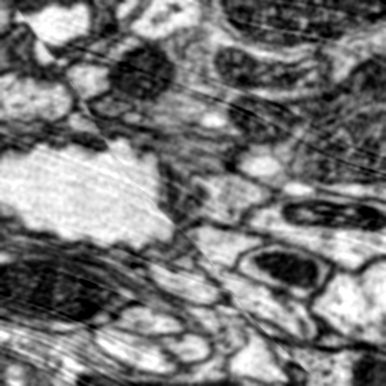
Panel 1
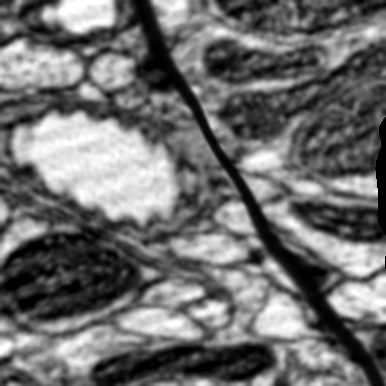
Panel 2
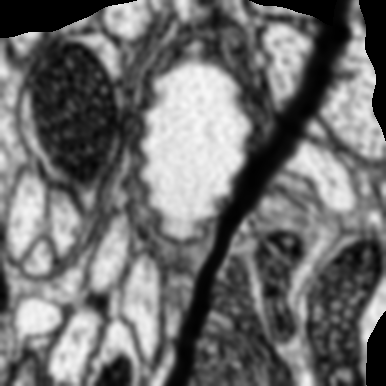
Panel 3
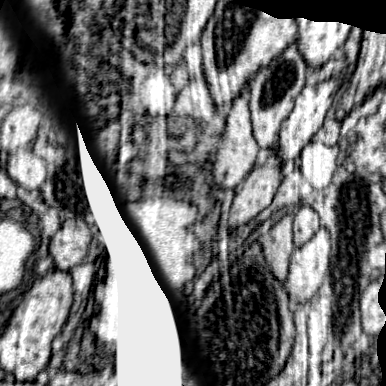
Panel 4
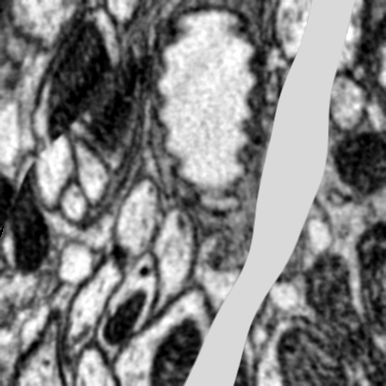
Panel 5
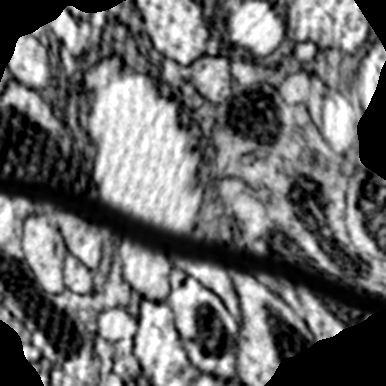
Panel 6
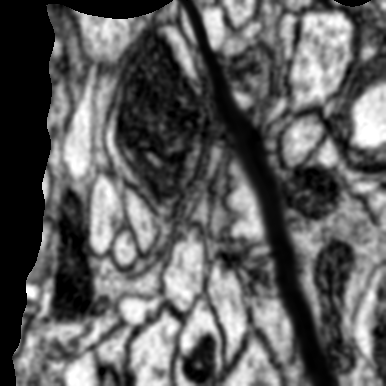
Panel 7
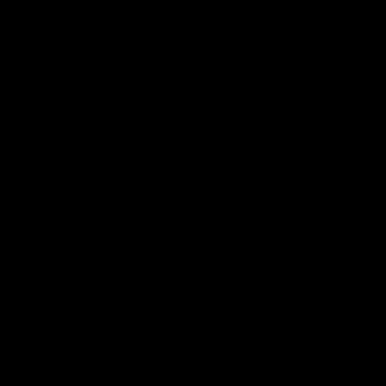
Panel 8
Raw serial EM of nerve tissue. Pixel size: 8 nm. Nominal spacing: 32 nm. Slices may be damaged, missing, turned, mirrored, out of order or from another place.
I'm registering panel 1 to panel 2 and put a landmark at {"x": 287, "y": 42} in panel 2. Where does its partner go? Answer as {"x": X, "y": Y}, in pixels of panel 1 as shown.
{"x": 293, "y": 52}

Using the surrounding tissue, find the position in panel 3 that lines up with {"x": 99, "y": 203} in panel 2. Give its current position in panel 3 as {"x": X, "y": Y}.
{"x": 152, "y": 134}

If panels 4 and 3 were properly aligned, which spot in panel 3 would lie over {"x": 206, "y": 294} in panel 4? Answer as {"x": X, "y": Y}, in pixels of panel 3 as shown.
{"x": 120, "y": 151}

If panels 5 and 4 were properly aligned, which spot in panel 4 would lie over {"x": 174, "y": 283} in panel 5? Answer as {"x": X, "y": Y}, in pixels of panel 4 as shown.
{"x": 238, "y": 108}

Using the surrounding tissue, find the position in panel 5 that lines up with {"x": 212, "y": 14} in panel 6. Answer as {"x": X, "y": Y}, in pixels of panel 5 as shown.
{"x": 373, "y": 43}

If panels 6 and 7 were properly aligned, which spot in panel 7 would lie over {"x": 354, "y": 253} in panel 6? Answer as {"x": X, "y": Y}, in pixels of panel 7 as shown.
{"x": 349, "y": 344}

